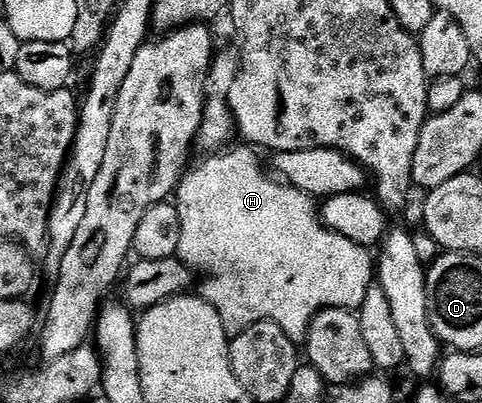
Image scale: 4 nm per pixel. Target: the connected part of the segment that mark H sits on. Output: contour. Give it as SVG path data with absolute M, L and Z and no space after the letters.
M232 148L205 156L205 161L193 164L180 178L174 194L182 219L182 239L176 256L199 281L201 277L199 296L218 311L229 338L259 321L272 321L295 343L307 342L312 320L321 309L359 310L366 291L374 284L373 254L371 257L367 248L326 228L317 202L308 194L279 180L271 181L256 158L255 148Z

